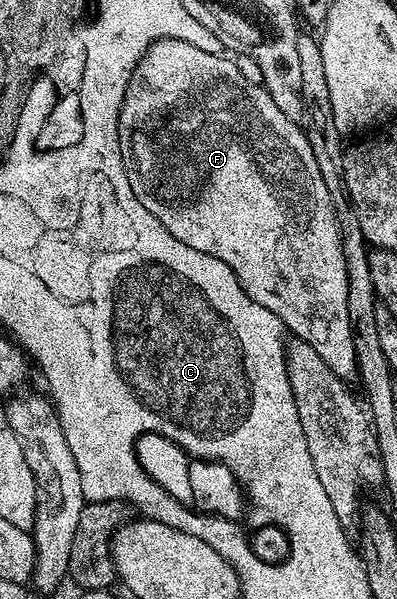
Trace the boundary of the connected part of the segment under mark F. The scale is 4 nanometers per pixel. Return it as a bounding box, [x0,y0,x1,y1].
[117,37,356,378]

